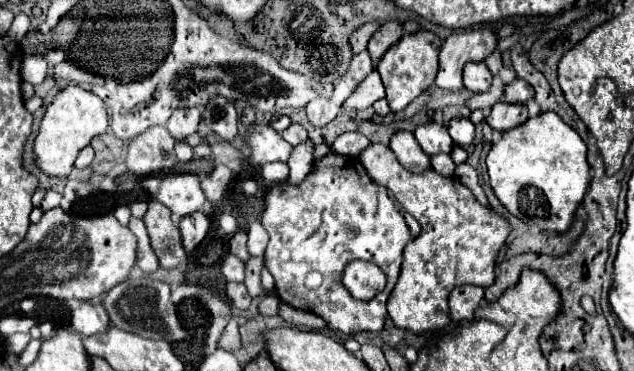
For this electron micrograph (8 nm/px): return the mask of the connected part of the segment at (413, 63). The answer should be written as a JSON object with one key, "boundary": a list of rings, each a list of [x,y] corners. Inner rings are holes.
{"boundary":[[[419,30],[415,34],[407,34],[403,36],[397,44],[393,44],[383,58],[377,64],[377,72],[381,74],[385,92],[387,92],[387,102],[389,108],[393,112],[403,110],[411,100],[415,100],[419,94],[423,94],[427,88],[433,86],[435,80],[435,72],[437,72],[437,56],[439,56],[439,48],[441,48],[441,40],[427,30]]]}

